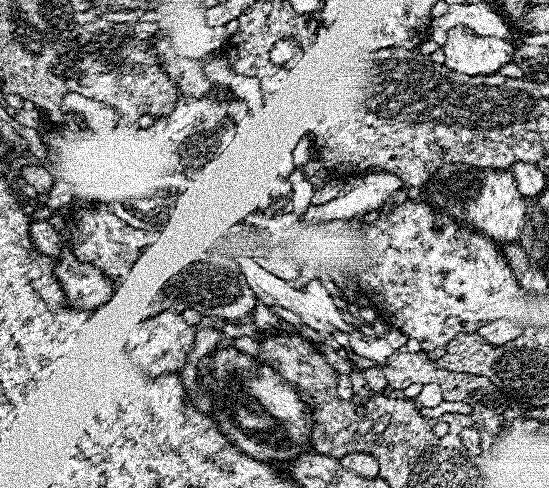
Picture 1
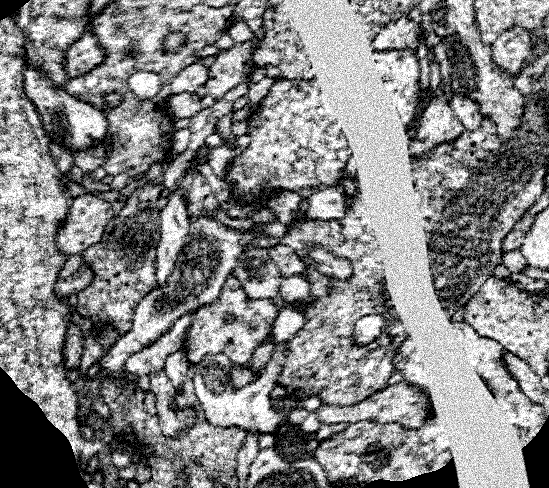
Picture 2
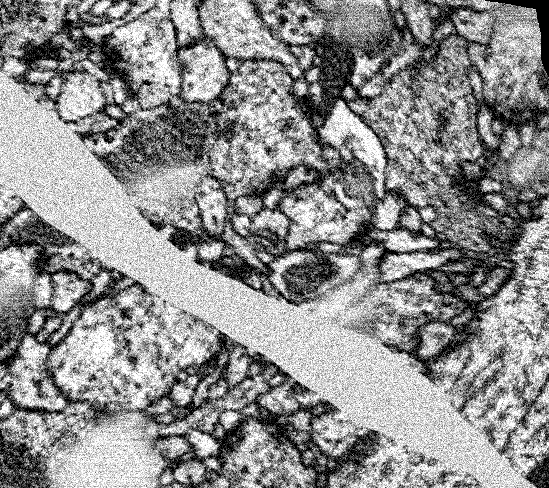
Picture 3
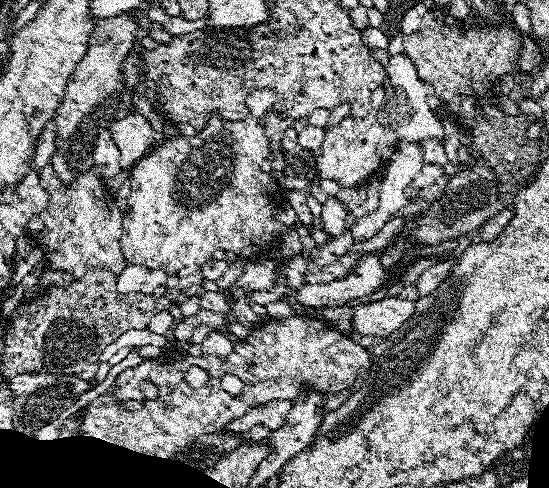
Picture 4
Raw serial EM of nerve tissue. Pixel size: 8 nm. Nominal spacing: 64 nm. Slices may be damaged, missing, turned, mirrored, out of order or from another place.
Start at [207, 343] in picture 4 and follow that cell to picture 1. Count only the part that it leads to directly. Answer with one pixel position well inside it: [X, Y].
[375, 380]

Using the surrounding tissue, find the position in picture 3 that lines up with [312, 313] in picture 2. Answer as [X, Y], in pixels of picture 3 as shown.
[253, 176]

